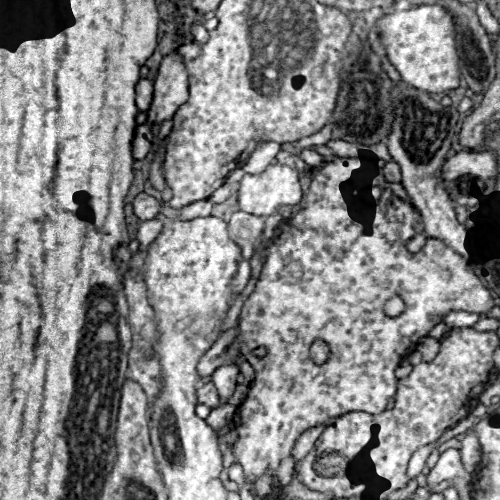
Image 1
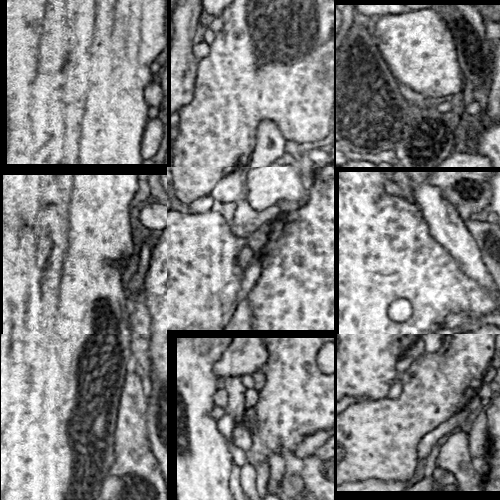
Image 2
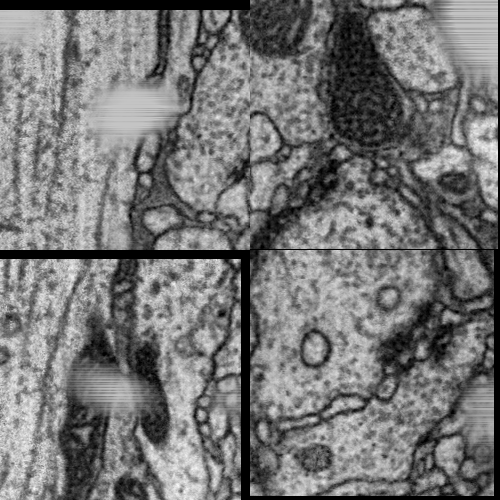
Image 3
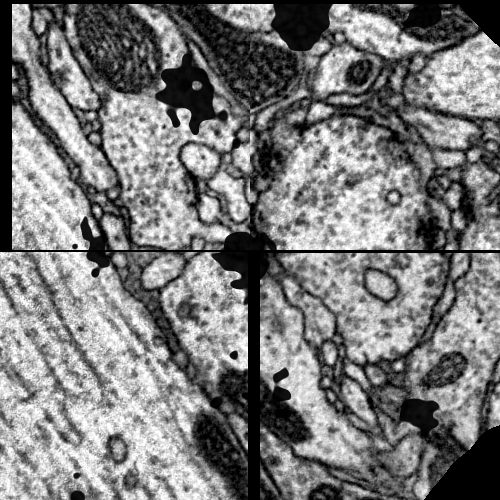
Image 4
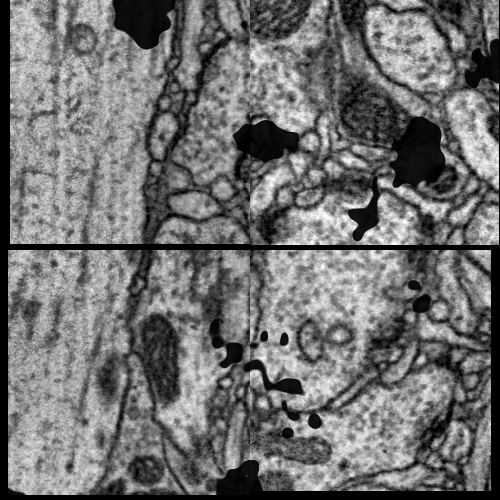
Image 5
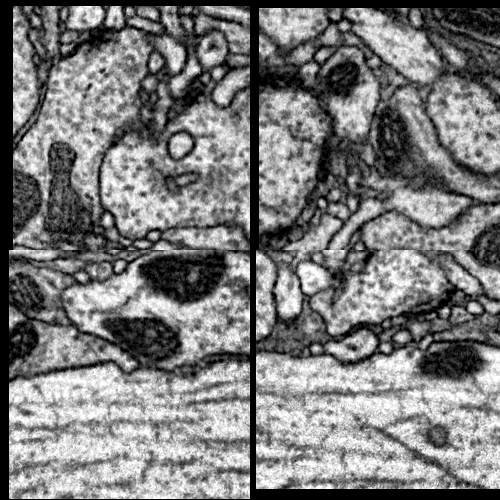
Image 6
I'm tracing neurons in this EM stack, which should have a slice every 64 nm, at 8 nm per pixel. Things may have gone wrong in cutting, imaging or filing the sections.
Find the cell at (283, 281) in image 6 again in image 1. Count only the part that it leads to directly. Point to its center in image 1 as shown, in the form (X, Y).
(146, 208)

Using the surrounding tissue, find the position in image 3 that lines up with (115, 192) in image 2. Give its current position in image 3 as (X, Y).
(113, 195)

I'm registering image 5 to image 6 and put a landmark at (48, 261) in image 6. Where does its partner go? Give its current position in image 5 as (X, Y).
(223, 451)

